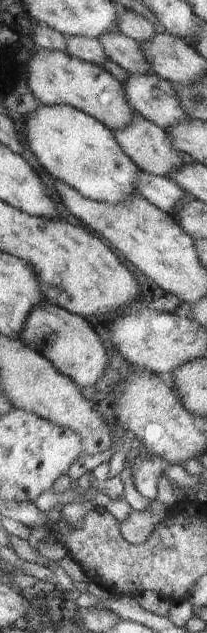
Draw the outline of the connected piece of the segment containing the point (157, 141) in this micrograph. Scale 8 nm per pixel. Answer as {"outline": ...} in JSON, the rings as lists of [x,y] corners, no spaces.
{"outline":[[[136,112],[131,114],[127,125],[112,129],[110,134],[120,150],[145,173],[165,176],[170,169],[177,169],[187,160],[169,145],[165,129]]]}

